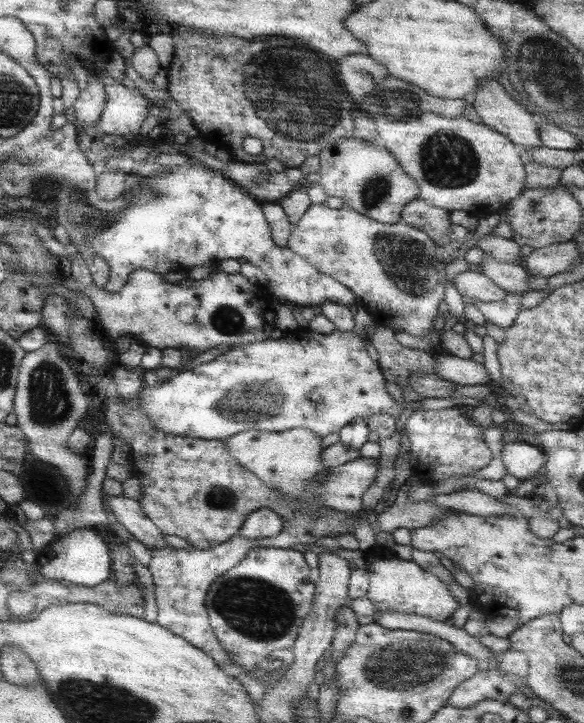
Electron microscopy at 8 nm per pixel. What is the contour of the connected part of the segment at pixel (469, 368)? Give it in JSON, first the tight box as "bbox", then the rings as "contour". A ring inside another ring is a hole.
{"bbox":[436,355,491,386],"contour":[[[436,355],[436,374],[459,386],[478,386],[489,384],[491,378],[482,363],[473,359],[458,358],[453,355]]]}

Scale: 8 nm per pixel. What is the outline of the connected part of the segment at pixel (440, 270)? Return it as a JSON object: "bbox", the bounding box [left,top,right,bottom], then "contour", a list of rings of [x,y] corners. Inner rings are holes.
{"bbox":[287,204,445,338],"contour":[[[323,204],[313,205],[292,226],[287,247],[305,258],[318,272],[331,276],[347,286],[354,298],[359,299],[374,319],[374,324],[404,331],[417,338],[425,338],[434,327],[440,302],[445,300],[445,268],[436,259],[436,242],[425,232],[412,228],[408,223],[390,225],[372,220],[354,210],[332,209]]]}

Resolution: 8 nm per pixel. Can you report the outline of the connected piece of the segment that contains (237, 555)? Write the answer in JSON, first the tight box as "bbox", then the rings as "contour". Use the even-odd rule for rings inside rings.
{"bbox":[93,372,358,668],"contour":[[[96,372],[93,381],[106,402],[105,423],[114,437],[130,446],[130,463],[136,472],[140,472],[138,478],[142,498],[139,502],[142,511],[162,535],[178,536],[190,545],[189,549],[184,550],[166,546],[166,549],[152,553],[147,567],[154,579],[154,596],[158,606],[155,622],[209,654],[223,668],[224,664],[229,664],[228,652],[222,649],[212,633],[205,605],[206,593],[212,582],[226,574],[226,570],[237,566],[252,548],[294,549],[317,543],[322,537],[353,533],[358,516],[326,508],[318,509],[316,519],[306,517],[280,493],[240,466],[223,441],[166,434],[153,425],[142,409],[129,407],[123,402],[117,395],[111,373]],[[262,508],[268,508],[282,517],[282,533],[258,541],[240,537],[244,520]],[[351,520],[354,522],[350,523]]]}

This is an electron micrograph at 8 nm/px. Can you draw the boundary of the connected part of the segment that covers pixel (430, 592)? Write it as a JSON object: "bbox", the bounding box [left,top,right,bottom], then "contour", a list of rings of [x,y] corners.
{"bbox":[367,558,460,622],"contour":[[[378,558],[368,565],[367,570],[369,575],[367,598],[374,604],[377,613],[395,610],[404,614],[430,617],[436,622],[442,622],[446,621],[460,607],[442,580],[425,571],[413,561]]]}

